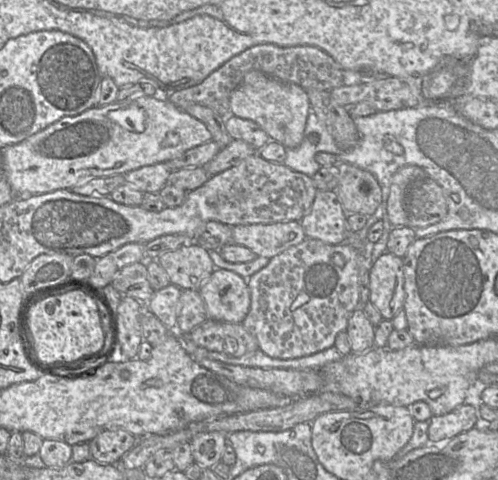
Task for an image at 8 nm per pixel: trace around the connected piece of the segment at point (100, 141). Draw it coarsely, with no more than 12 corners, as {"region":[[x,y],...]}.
{"region":[[168,100],[63,117],[2,148],[15,199],[170,161],[211,140]]}

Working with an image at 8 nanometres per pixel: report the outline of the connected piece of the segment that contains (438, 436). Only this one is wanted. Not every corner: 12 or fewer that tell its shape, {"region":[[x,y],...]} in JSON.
{"region":[[463,403],[429,420],[429,443],[474,428],[478,409]]}

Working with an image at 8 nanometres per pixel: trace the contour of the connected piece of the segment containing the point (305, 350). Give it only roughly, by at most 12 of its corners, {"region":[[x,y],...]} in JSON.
{"region":[[305,238],[247,279],[241,324],[276,359],[334,346],[361,253]]}

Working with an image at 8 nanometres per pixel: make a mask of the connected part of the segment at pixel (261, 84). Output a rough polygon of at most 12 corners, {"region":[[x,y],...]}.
{"region":[[259,70],[230,95],[230,114],[285,148],[302,142],[302,87]]}

